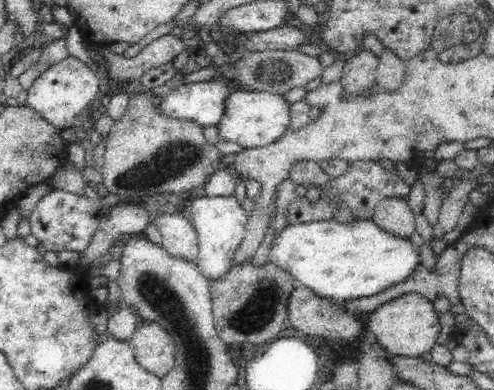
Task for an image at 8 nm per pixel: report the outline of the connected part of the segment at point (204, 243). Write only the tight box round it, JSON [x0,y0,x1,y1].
[188,194,248,282]

